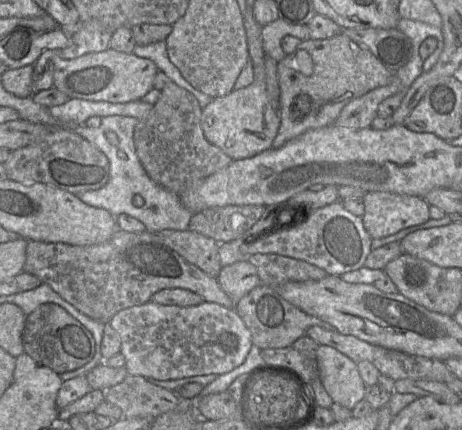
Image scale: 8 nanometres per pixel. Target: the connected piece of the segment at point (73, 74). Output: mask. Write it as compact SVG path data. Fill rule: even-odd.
M107 49L102 52L88 53L74 59L55 57L53 60L53 86L70 98L110 103L126 103L141 100L153 87L156 64L134 53Z

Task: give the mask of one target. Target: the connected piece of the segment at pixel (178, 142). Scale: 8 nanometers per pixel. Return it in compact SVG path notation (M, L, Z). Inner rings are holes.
M171 80L160 90L159 99L134 129L135 149L144 170L156 184L176 195L226 168L233 161L205 138L201 115L202 108L197 98Z

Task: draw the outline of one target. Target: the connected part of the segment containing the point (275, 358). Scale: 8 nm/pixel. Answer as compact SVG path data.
M304 335L288 347L262 350L262 357L266 365L285 366L297 371L312 387L317 405L330 408L334 401L321 382L317 363L318 346L315 340Z

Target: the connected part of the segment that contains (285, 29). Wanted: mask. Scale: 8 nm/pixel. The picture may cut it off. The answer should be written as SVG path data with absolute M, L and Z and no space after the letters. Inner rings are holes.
M281 18L267 24L262 29L262 44L266 56L279 62L285 57L282 39L285 36L295 36L301 40L309 38L308 25L289 24Z

